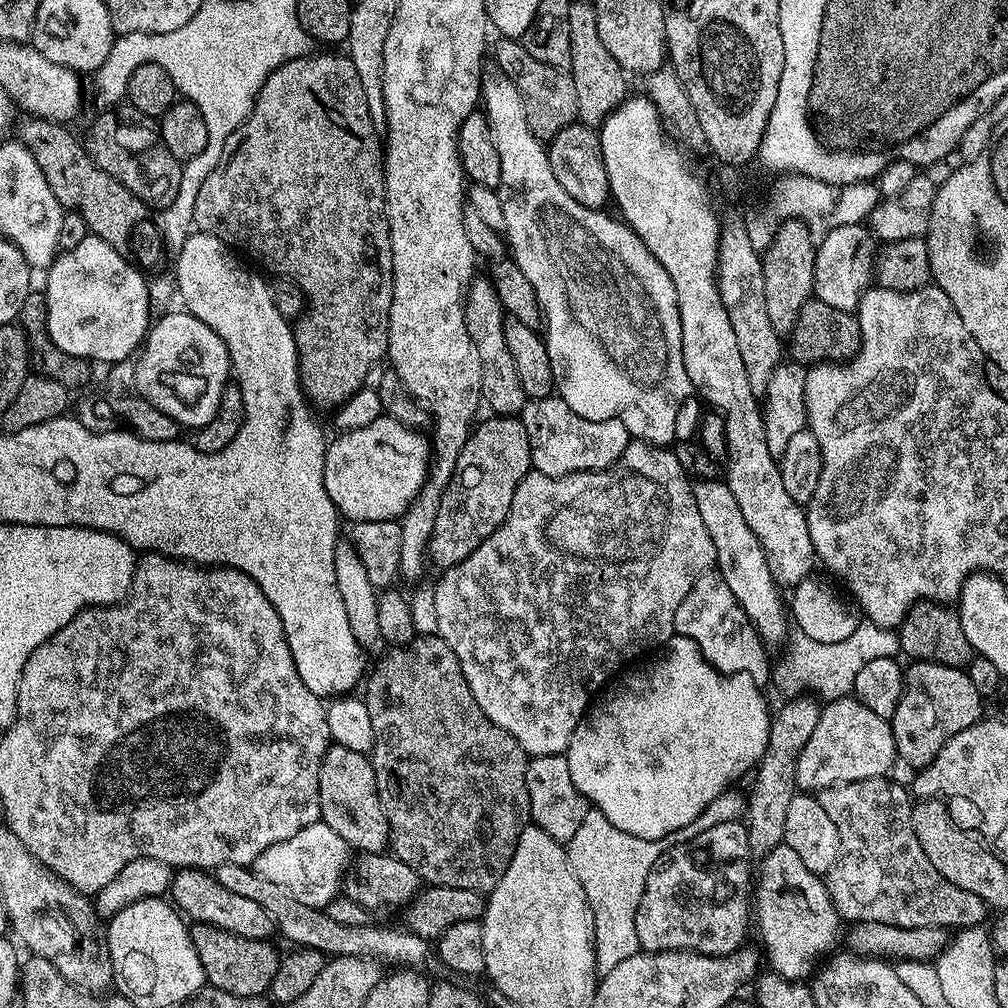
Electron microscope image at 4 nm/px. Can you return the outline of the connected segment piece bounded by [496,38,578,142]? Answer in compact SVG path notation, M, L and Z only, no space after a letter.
M500 38L497 41L496 64L500 67L497 69L518 86L526 106L526 123L537 138L547 142L566 130L566 126L577 123L578 94L574 90L571 75L554 66L546 66L546 62L538 62L538 58L525 50L519 39Z

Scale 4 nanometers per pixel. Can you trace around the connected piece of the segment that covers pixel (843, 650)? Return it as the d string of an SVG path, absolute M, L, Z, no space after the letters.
M860 622L854 634L845 641L823 643L796 634L791 637L787 648L788 657L784 664L776 668L776 684L785 692L785 697L795 698L811 694L827 702L839 700L852 692L854 678L858 678L858 670L862 670L866 662L874 662L874 658L895 657L900 652L900 637L893 629L871 622Z

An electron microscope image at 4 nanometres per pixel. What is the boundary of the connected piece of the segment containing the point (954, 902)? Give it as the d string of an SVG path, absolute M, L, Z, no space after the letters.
M887 775L866 778L849 784L835 784L833 788L819 789L818 799L822 810L830 814L830 822L840 835L840 853L836 864L826 873L828 893L841 917L848 922L882 922L899 928L947 928L961 930L985 923L984 915L990 912L987 904L978 894L946 882L930 858L918 846L918 834L914 834L912 825L913 801L910 792Z

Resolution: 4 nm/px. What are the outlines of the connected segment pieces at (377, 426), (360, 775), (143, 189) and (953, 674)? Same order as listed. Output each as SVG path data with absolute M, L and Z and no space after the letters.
M381 414L370 426L362 430L340 432L337 440L324 449L324 481L326 494L334 502L337 513L345 521L378 522L379 520L400 520L404 511L412 505L414 498L424 489L430 471L430 440L403 420L396 420L387 414Z
M333 743L320 763L318 794L320 820L330 826L334 834L342 837L348 843L349 849L363 854L383 853L389 847L388 819L380 795L376 793L376 775L371 759L365 753L348 750L346 746Z
M112 110L101 111L101 116L89 126L86 139L88 156L145 204L157 210L169 208L178 198L181 161L166 150L155 127L140 128L139 119L131 120L128 116L115 116L114 113Z
M925 660L909 663L904 674L904 693L898 702L898 710L894 710L890 718L897 757L901 761L905 760L912 770L925 768L930 762L934 762L938 750L942 750L942 746L946 746L946 742L950 742L954 734L962 734L962 730L974 726L981 720L980 704L982 698L978 689L974 687L974 682L970 682L965 669L942 666Z

